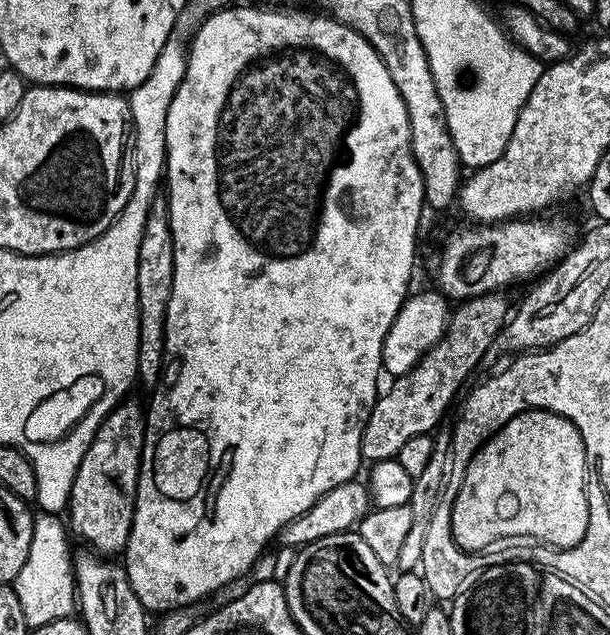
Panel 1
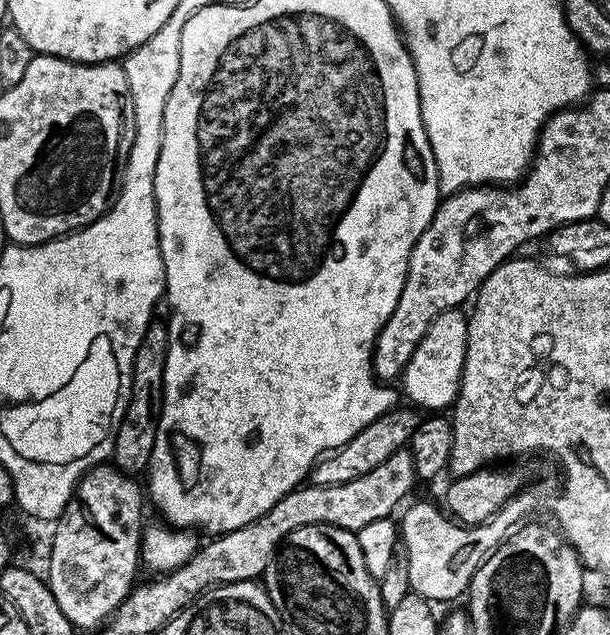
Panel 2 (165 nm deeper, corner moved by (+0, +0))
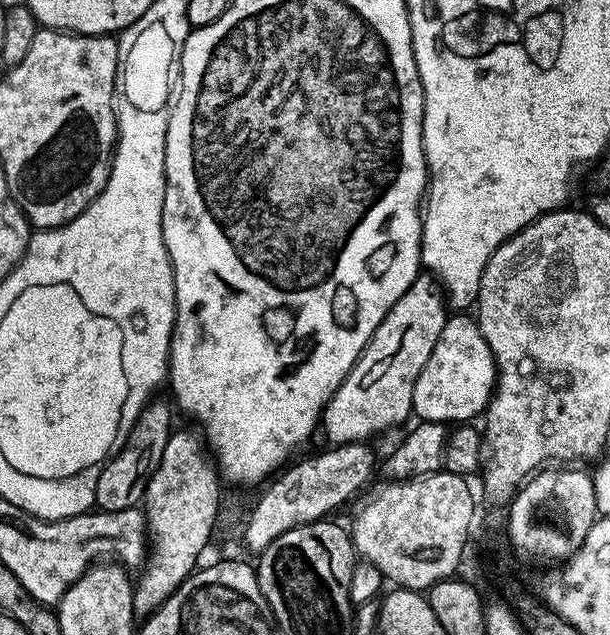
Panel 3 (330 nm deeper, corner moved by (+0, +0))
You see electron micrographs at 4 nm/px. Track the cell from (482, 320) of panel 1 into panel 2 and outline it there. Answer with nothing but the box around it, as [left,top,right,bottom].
[310,406,418,486]

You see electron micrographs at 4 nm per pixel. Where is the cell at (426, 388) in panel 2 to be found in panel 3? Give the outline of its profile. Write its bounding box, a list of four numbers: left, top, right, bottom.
[413,314,496,425]

